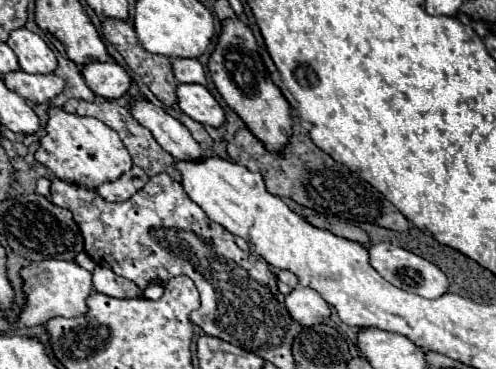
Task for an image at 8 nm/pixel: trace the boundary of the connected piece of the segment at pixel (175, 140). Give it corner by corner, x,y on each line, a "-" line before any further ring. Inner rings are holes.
136,100
132,104
132,116
152,132
156,142
172,154
174,160
202,160
204,152
192,138
186,126
172,118
164,108
154,106
148,100

